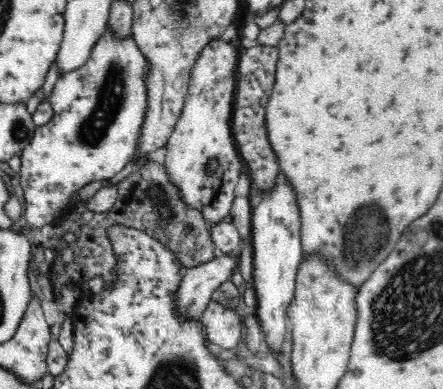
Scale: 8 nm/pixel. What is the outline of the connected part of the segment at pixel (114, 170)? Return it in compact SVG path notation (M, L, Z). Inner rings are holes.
M106 26L104 34L100 36L100 40L98 40L98 42L94 45L94 48L92 48L90 58L86 60L86 64L84 64L84 66L80 66L80 68L76 68L76 70L72 70L72 72L66 72L66 74L59 76L56 86L52 88L48 96L48 102L52 105L52 109L55 114L52 120L50 120L50 123L36 128L30 145L21 155L22 165L19 174L22 175L21 186L24 191L23 197L26 203L24 214L25 218L22 219L24 223L28 223L32 227L41 228L45 224L52 224L54 219L63 218L66 212L68 212L68 208L70 208L71 203L73 203L70 200L73 198L74 193L92 182L108 182L116 176L116 174L121 172L128 162L133 160L133 156L136 152L136 146L138 146L138 140L142 138L140 137L140 134L142 134L142 126L144 126L144 118L146 118L146 110L148 110L147 94L145 93L147 89L145 80L148 69L148 61L142 52L140 52L133 36L130 34L130 36L126 36L126 38L118 38Z

